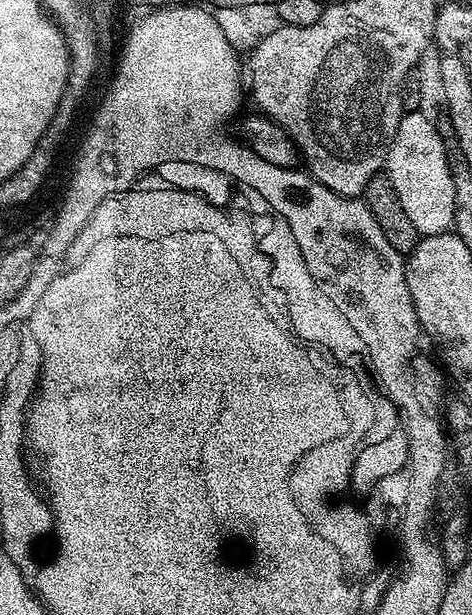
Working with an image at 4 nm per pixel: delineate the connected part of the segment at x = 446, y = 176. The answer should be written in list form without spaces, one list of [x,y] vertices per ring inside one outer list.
[[[418,109],[405,112],[390,142],[385,172],[392,181],[404,213],[411,218],[419,236],[438,235],[453,226],[455,183],[447,165],[445,140],[439,126]]]

